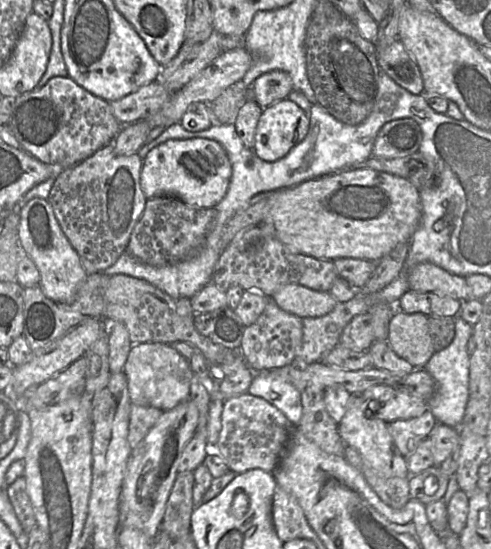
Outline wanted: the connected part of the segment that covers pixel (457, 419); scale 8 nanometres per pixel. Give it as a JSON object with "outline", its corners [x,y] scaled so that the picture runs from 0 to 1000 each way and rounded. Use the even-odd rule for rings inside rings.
{"outline":[[[937,574],[927,577],[927,614],[921,625],[898,639],[888,639],[866,668],[888,696],[888,712],[872,727],[872,743],[894,770],[923,780],[937,780],[945,765],[955,721],[957,645],[951,627],[963,610],[963,592]]]}

